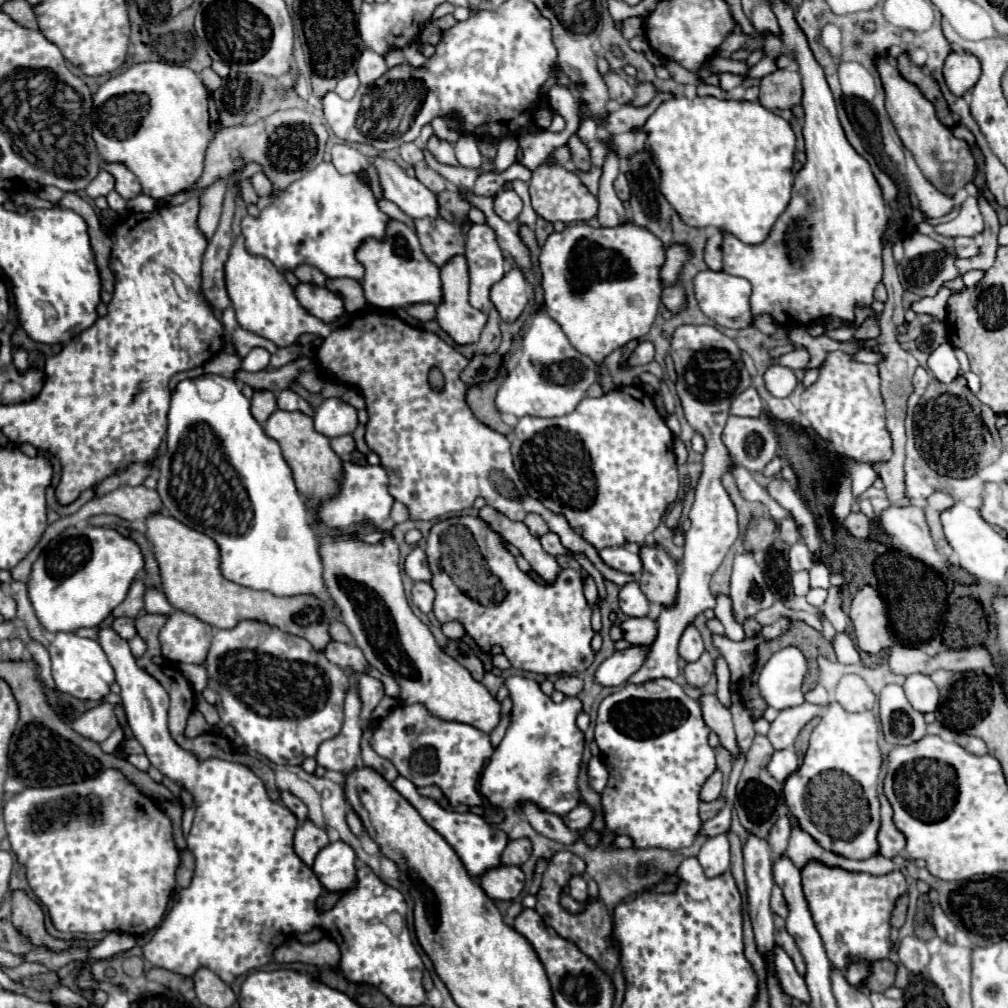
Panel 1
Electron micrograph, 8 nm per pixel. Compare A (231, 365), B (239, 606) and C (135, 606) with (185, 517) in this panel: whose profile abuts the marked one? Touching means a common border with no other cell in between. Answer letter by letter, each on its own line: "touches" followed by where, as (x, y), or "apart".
A: touches (225, 376)
B: touches (232, 580)
C: apart

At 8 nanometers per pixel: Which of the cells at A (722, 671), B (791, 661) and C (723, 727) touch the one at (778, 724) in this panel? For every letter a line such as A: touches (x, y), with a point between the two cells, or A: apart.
A: apart
B: touches (792, 706)
C: apart

